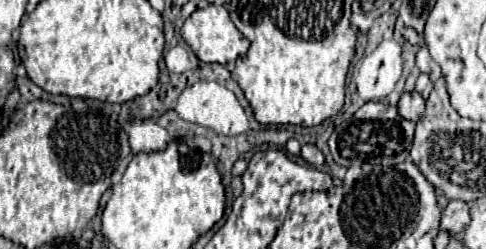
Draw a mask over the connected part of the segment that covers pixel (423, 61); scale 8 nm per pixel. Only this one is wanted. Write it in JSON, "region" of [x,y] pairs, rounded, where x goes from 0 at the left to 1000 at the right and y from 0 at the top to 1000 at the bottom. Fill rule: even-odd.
{"region":[[[868,189],[860,213],[856,213],[856,261],[860,261],[860,277],[868,285],[868,293],[885,293],[885,213],[881,213],[881,197],[877,189]]]}

